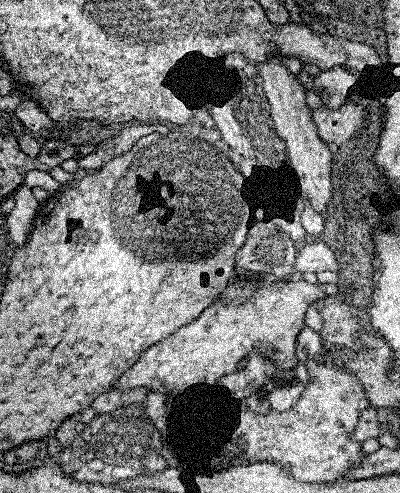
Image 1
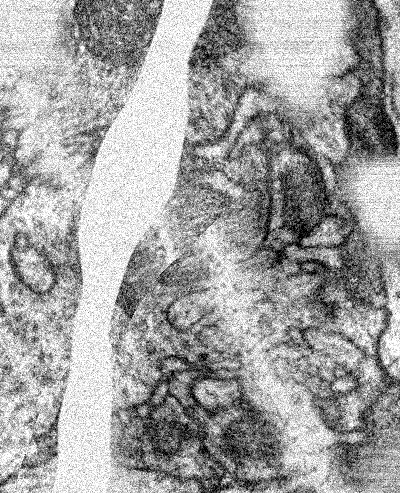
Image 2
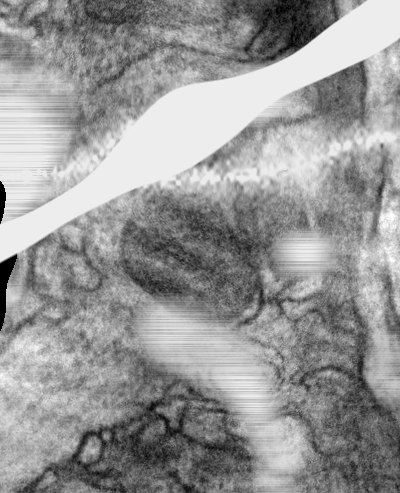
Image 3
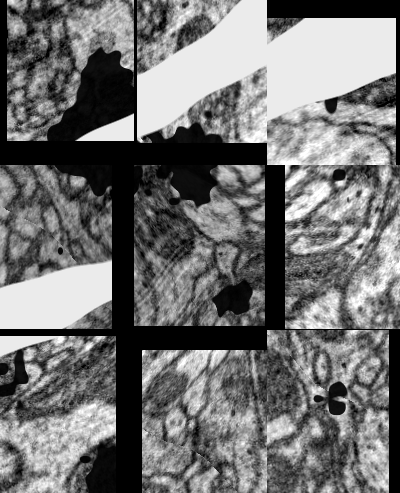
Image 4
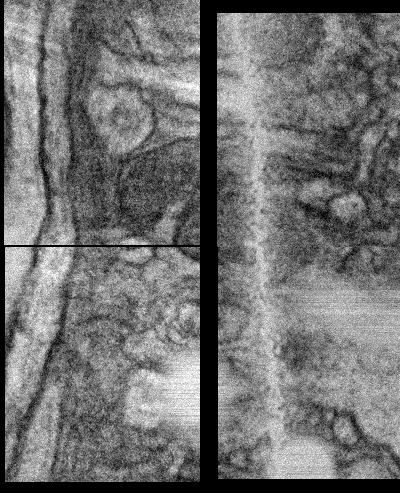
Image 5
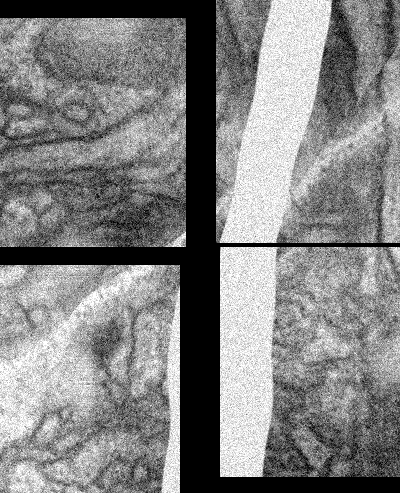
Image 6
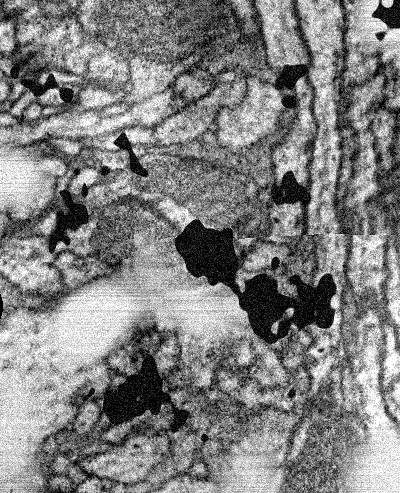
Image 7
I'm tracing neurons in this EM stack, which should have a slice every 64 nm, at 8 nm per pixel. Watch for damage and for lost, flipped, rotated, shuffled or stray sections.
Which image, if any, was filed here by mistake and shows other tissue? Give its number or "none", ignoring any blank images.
4

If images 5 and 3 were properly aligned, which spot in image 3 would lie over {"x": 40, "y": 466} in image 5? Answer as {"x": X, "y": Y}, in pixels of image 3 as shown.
{"x": 380, "y": 491}

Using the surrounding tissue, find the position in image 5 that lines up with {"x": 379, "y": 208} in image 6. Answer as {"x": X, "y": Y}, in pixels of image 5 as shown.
{"x": 77, "y": 227}

